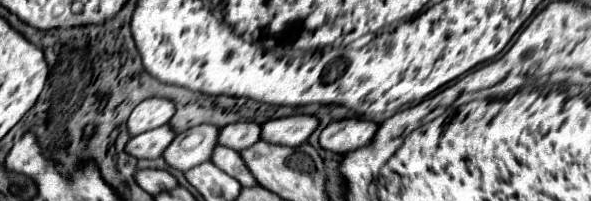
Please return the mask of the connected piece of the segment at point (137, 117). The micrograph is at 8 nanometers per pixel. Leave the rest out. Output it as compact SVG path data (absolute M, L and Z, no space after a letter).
M151 97L133 109L127 121L127 127L131 135L139 135L139 133L145 133L149 129L169 123L173 115L175 115L175 103L171 99Z

